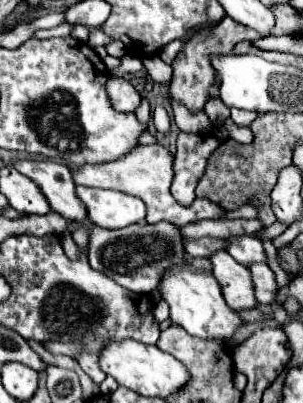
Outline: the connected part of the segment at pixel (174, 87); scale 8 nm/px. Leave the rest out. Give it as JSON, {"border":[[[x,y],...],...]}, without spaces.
{"border":[[[223,17],[217,25],[213,27],[205,27],[199,29],[187,43],[185,47],[179,51],[179,55],[173,61],[173,79],[169,83],[169,95],[175,101],[181,101],[187,109],[191,111],[201,111],[205,101],[209,99],[209,89],[215,83],[215,69],[211,67],[211,57],[213,55],[229,55],[233,53],[233,47],[239,41],[257,39],[257,33],[253,33],[253,29],[249,27],[241,27],[241,23],[231,21],[229,17]]]}

